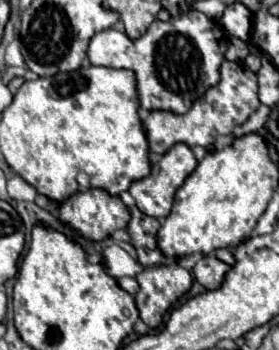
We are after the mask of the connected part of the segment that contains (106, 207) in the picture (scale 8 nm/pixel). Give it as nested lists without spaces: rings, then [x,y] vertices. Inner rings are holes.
[[[90,188],[88,192],[78,192],[72,198],[68,198],[64,204],[60,204],[60,220],[76,228],[88,240],[104,240],[114,230],[122,230],[128,226],[130,212],[122,204],[120,196],[110,196],[106,190]]]

